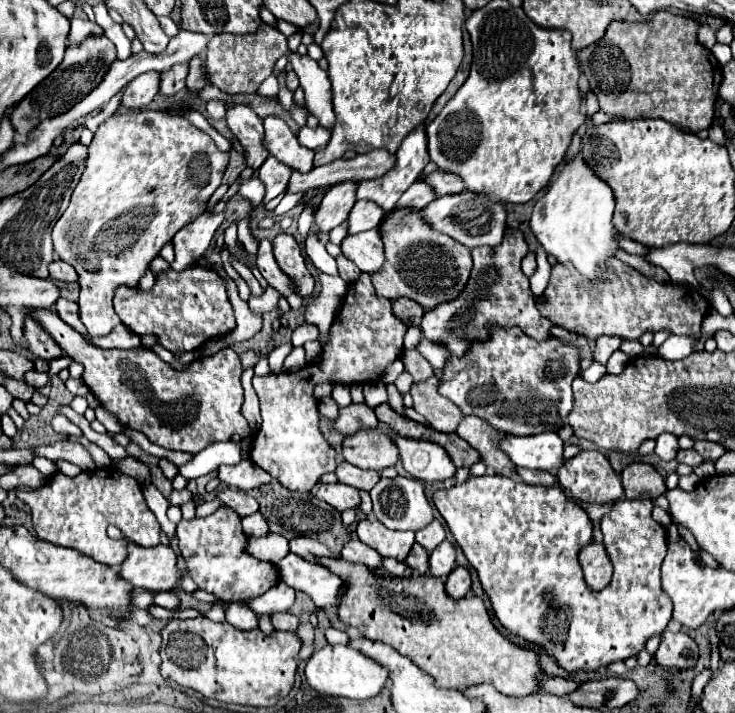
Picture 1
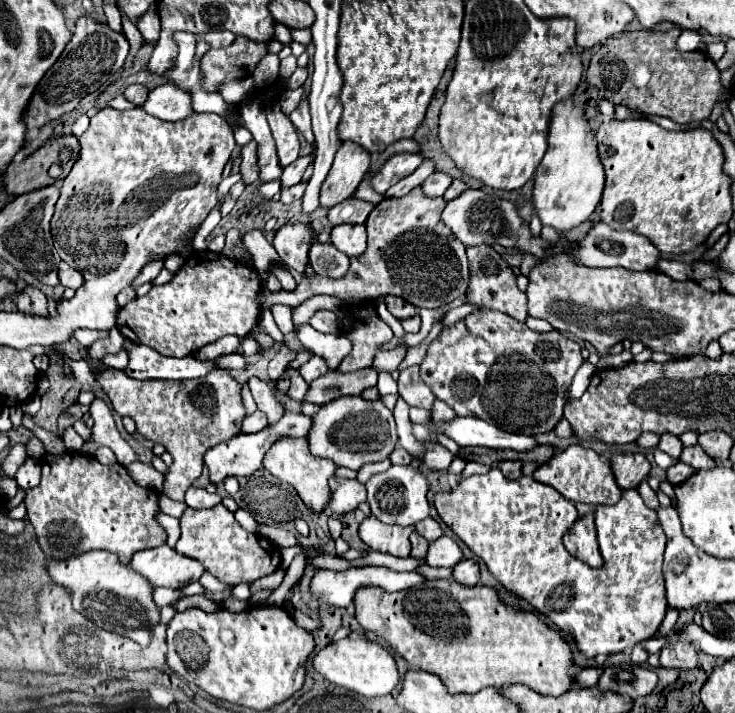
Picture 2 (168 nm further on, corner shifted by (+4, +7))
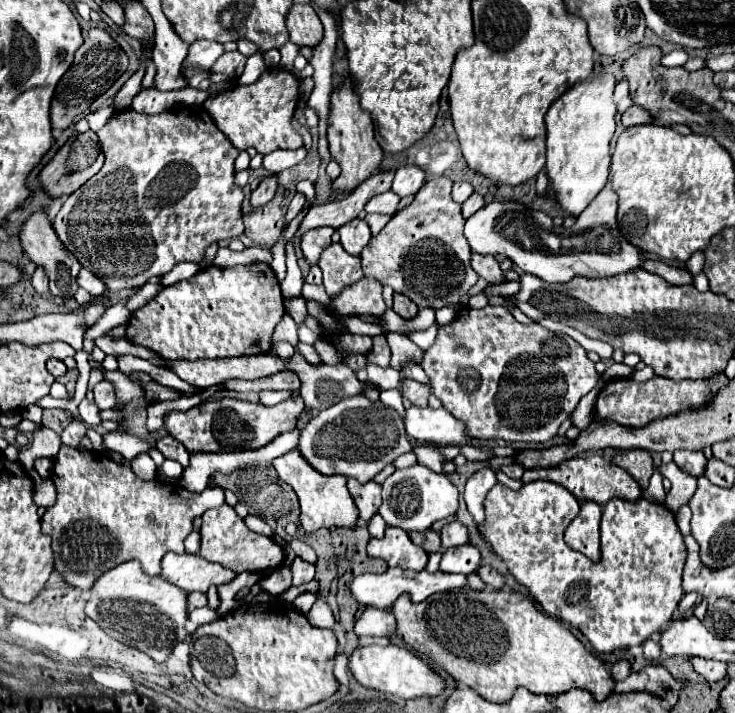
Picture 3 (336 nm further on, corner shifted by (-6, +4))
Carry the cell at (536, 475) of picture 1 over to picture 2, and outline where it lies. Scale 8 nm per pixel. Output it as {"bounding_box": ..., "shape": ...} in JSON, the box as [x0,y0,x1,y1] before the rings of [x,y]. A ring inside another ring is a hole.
{"bounding_box":[497,460,523,480],"shape":[[[505,460],[505,462],[499,462],[497,466],[501,468],[501,472],[503,472],[507,478],[517,480],[517,478],[521,478],[521,476],[523,476],[523,472],[521,472],[523,462],[521,462],[521,460]]]}

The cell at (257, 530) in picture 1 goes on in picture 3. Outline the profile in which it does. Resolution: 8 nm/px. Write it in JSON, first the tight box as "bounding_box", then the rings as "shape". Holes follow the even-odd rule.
{"bounding_box":[291,539,317,563],"shape":[[[293,539],[291,541],[291,549],[303,559],[303,561],[307,561],[307,563],[317,563],[317,555],[315,555],[315,551],[307,545],[307,543],[303,543],[303,541],[299,541],[299,539]]]}

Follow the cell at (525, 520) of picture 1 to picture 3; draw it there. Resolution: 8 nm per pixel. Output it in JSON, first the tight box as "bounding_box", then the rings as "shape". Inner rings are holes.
{"bounding_box":[481,481,687,653],"shape":[[[533,481],[519,491],[513,491],[497,483],[487,493],[485,513],[487,521],[481,529],[483,539],[491,545],[493,553],[503,559],[507,571],[531,591],[531,597],[545,609],[547,615],[577,627],[591,641],[597,653],[611,653],[621,647],[641,645],[651,637],[651,633],[663,631],[663,627],[669,625],[671,615],[683,597],[681,571],[687,559],[687,549],[673,511],[663,504],[653,503],[645,497],[637,501],[611,499],[603,507],[601,559],[598,562],[573,551],[563,541],[563,531],[579,513],[577,499],[563,485],[551,481]]]}

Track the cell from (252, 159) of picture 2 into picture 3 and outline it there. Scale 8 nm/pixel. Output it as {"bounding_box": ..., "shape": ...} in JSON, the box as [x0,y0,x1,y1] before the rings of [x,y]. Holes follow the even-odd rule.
{"bounding_box":[251,177,277,207],"shape":[[[265,177],[261,181],[261,185],[251,193],[251,207],[261,207],[261,205],[269,203],[275,195],[275,189],[277,189],[275,177]]]}

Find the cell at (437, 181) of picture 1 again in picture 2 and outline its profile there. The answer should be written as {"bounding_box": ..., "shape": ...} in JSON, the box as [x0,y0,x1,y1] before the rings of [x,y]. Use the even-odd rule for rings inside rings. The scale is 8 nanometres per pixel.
{"bounding_box":[445,178,467,200],"shape":[[[453,178],[453,182],[451,182],[451,186],[445,190],[445,200],[453,200],[453,198],[457,198],[463,190],[467,188],[467,184],[461,180],[461,178]]]}

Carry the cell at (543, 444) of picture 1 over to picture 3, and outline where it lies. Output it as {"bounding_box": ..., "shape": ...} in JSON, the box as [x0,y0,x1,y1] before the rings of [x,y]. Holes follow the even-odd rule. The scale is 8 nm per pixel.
{"bounding_box":[405,407,471,445],"shape":[[[409,407],[405,409],[405,429],[409,439],[425,441],[425,443],[439,443],[439,445],[461,445],[471,441],[465,433],[463,423],[451,417],[445,409],[421,409]]]}

